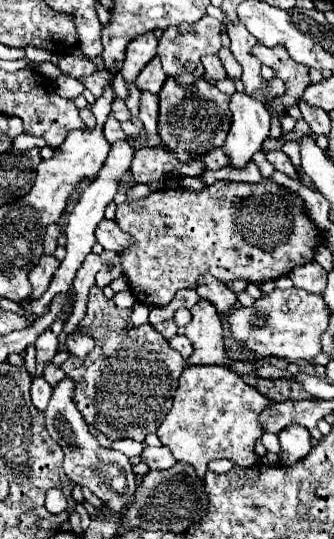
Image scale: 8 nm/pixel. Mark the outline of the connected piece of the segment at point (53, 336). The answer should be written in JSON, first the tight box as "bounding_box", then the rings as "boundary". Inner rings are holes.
{"bounding_box":[36,321,62,375],"boundary":[[[54,321],[44,335],[36,339],[36,375],[44,373],[44,367],[52,361],[58,351],[58,333],[62,331],[62,321]]]}

